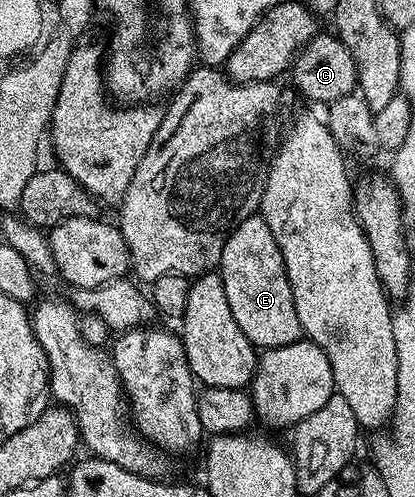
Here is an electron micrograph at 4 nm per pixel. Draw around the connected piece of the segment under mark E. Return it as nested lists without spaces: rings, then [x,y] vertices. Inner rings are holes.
[[[245,218],[231,232],[216,270],[224,280],[224,292],[228,295],[232,316],[236,324],[240,324],[240,332],[248,336],[253,346],[271,350],[303,337],[300,316],[296,316],[296,304],[284,268],[284,256],[280,256],[276,236],[272,236],[272,228],[268,228],[263,218]]]

